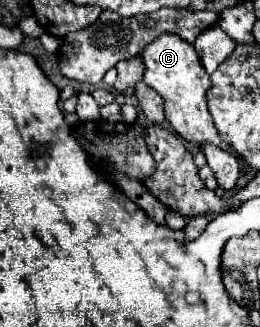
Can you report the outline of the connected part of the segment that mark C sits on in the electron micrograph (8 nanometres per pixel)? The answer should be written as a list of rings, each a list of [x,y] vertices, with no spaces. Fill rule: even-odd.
[[[164,32],[154,42],[150,42],[142,50],[140,56],[142,56],[144,66],[146,66],[146,72],[144,72],[142,80],[144,80],[146,86],[156,90],[164,98],[166,120],[172,124],[172,128],[182,138],[186,138],[186,140],[190,140],[194,144],[212,142],[212,144],[228,150],[230,154],[238,156],[232,148],[226,146],[226,142],[220,140],[220,136],[218,136],[218,132],[216,132],[216,128],[212,124],[212,116],[208,112],[208,102],[206,102],[206,90],[210,88],[210,76],[200,66],[200,58],[198,58],[194,46],[184,42],[176,34]]]

